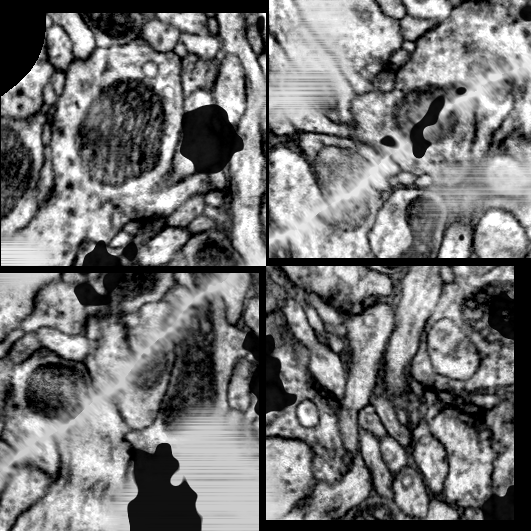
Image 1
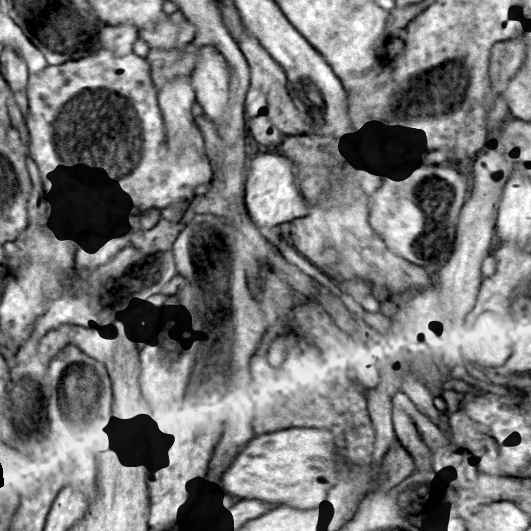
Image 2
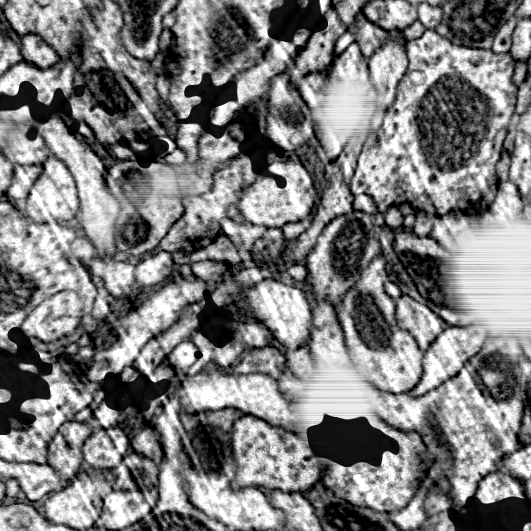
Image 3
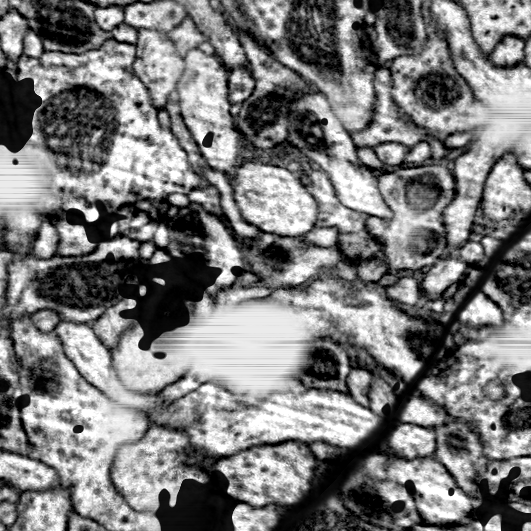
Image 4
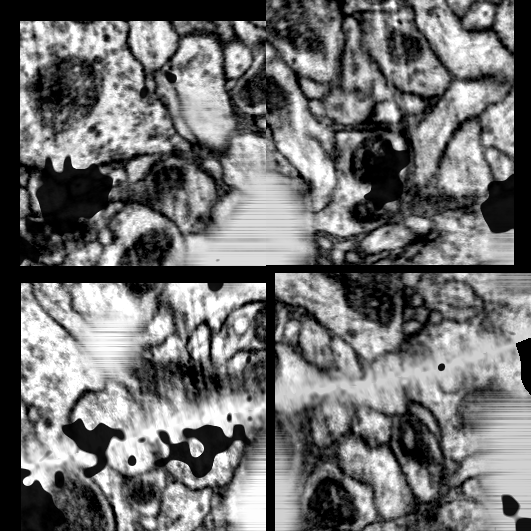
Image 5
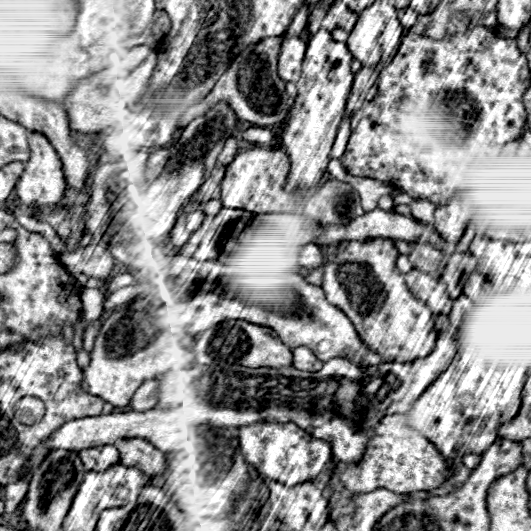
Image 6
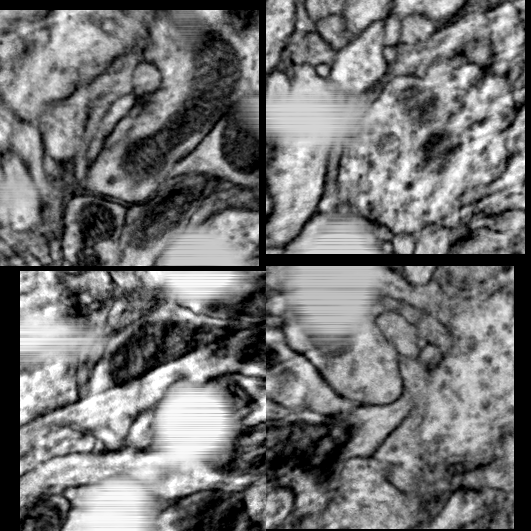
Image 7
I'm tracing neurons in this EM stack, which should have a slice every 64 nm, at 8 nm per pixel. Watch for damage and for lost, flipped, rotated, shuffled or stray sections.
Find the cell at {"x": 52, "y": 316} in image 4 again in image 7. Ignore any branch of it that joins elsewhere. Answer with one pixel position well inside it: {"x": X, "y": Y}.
{"x": 430, "y": 329}

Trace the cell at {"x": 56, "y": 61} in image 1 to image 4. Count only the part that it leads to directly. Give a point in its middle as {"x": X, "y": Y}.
{"x": 10, "y": 28}

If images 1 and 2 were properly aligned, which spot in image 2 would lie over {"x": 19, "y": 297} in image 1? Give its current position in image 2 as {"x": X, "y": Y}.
{"x": 37, "y": 295}

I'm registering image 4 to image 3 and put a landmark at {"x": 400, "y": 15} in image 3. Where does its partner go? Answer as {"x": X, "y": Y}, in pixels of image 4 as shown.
{"x": 143, "y": 20}

